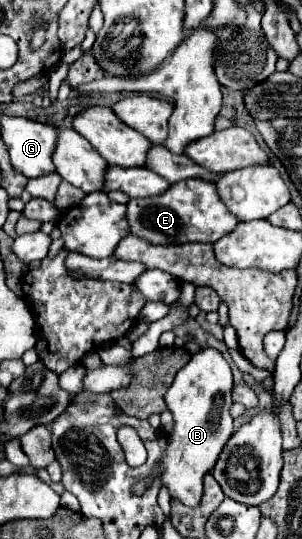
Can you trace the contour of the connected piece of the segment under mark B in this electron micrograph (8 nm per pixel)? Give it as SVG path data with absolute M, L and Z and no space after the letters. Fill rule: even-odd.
M200 349L192 353L186 367L178 371L166 393L166 405L174 415L174 429L168 435L168 449L160 459L158 471L162 485L184 505L196 507L202 497L202 477L212 471L224 443L232 435L232 417L228 413L232 399L232 371L218 349Z

